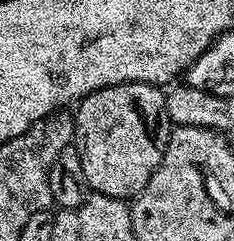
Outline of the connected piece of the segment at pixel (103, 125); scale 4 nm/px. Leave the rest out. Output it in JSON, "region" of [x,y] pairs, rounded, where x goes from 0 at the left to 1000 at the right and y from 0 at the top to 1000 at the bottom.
{"region":[[[513,344],[368,394],[325,432],[312,477],[312,568],[338,651],[355,668],[355,722],[410,805],[564,830],[645,751],[662,701],[697,668],[722,581],[731,515],[714,485],[709,382],[650,344]]]}

